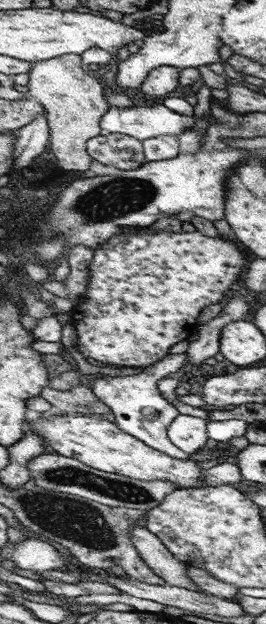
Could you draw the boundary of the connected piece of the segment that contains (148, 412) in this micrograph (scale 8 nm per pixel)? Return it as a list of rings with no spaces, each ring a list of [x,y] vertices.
[[[168,354],[165,359],[152,366],[145,367],[141,373],[135,375],[127,377],[104,375],[103,378],[95,378],[91,382],[92,388],[90,388],[99,402],[106,403],[110,407],[110,416],[114,419],[116,426],[120,427],[120,430],[177,460],[190,459],[190,455],[180,450],[173,442],[170,442],[167,435],[168,427],[179,412],[171,402],[169,403],[163,397],[157,384],[161,378],[178,372],[186,358],[186,354]]]

